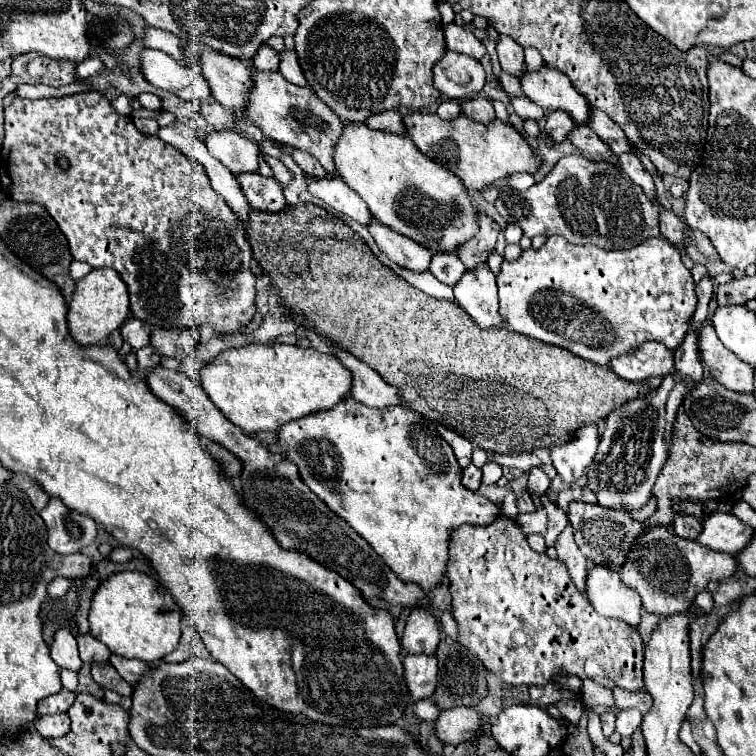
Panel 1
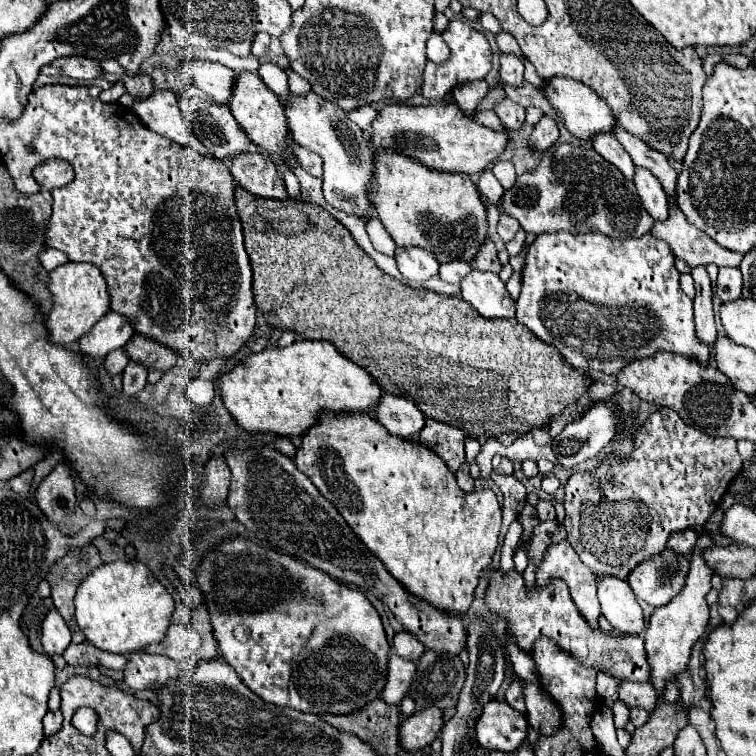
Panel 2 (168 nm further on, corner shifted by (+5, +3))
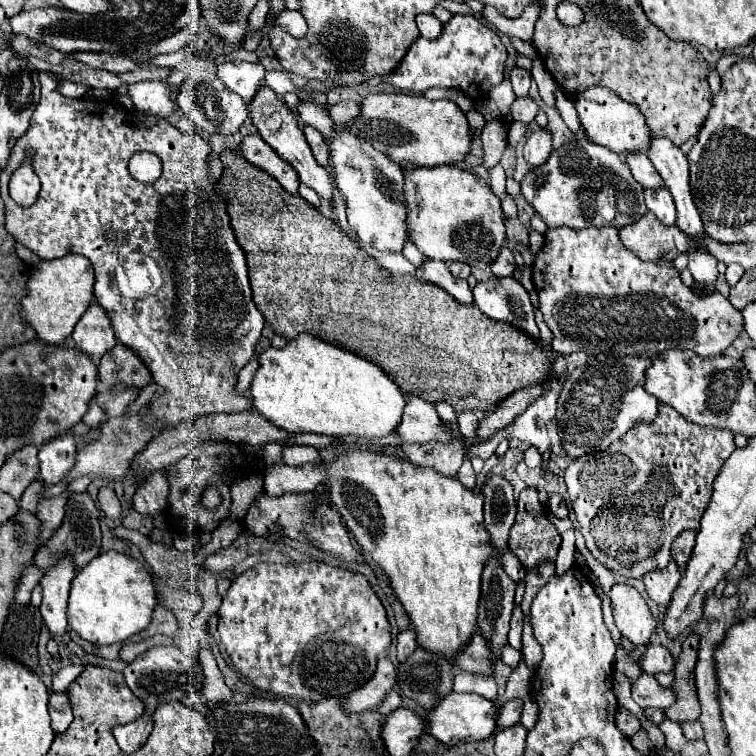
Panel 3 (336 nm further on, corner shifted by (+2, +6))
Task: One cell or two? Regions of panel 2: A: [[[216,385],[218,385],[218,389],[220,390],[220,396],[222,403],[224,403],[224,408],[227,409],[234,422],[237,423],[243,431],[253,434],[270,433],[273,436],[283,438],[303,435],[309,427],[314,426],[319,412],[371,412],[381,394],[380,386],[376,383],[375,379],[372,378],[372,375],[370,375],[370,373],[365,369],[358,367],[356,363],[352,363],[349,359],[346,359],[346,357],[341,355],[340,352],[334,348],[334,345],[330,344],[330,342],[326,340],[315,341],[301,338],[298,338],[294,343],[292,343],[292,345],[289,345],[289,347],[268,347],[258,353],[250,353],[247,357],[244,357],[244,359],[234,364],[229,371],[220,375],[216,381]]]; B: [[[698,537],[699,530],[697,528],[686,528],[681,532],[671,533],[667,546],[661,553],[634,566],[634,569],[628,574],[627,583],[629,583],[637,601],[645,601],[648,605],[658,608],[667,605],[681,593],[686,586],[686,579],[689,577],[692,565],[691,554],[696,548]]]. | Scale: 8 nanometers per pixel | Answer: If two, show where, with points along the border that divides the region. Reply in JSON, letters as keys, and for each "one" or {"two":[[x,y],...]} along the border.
{"A":"one","B":{"two":[[667,546],[669,545],[678,553],[690,556]]}}

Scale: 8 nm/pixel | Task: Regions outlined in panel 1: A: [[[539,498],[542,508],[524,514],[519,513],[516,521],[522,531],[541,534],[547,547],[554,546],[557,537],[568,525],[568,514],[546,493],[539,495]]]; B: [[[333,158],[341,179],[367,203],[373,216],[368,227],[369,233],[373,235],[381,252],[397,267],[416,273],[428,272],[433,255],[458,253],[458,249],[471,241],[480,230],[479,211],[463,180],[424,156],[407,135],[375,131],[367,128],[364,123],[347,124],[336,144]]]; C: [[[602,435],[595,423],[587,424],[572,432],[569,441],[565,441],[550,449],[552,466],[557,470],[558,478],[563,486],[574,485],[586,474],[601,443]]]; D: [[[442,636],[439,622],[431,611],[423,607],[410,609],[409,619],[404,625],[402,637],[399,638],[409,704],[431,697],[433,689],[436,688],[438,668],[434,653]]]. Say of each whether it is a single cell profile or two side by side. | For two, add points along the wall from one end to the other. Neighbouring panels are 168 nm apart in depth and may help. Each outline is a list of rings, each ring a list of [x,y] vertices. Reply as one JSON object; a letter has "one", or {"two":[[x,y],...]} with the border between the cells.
{"A":"one","B":{"two":[[373,219],[420,243],[433,254]]},"C":"one","D":{"two":[[433,655],[412,653],[403,656]]}}

